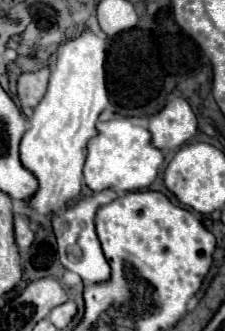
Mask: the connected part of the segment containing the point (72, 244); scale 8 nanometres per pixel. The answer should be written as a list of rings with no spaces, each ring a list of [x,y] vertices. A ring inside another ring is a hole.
[[[103,190],[89,198],[81,198],[77,204],[65,208],[63,216],[51,216],[51,224],[53,224],[55,236],[57,236],[57,252],[59,252],[61,264],[67,270],[79,274],[83,278],[83,282],[103,282],[105,278],[109,278],[109,264],[105,262],[105,256],[101,254],[101,244],[97,242],[93,218],[95,218],[97,206],[113,202],[115,198],[117,198],[117,192]]]

